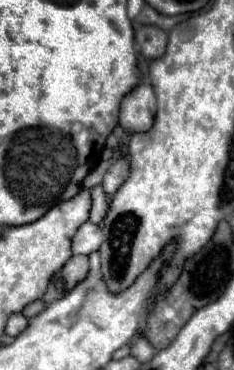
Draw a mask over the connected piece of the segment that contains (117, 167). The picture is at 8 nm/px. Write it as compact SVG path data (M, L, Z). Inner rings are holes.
M121 157L119 161L115 161L109 167L109 171L103 177L103 189L105 189L105 193L113 195L125 183L127 175L129 175L129 157Z

